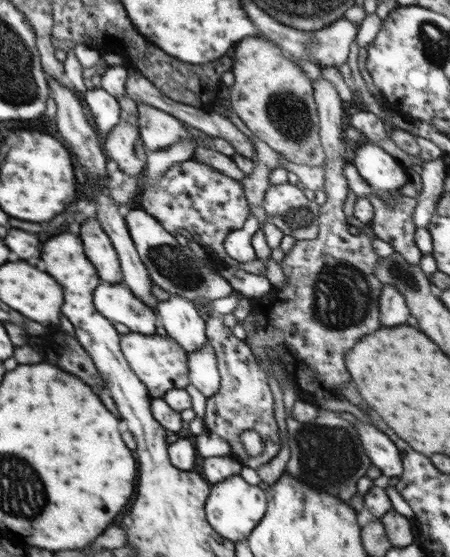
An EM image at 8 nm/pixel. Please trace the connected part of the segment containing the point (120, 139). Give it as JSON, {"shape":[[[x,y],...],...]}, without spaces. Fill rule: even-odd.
{"shape":[[[127,95],[117,99],[121,107],[120,121],[107,133],[104,149],[108,157],[118,164],[126,177],[136,176],[147,167],[145,145],[139,134],[137,102]]]}

